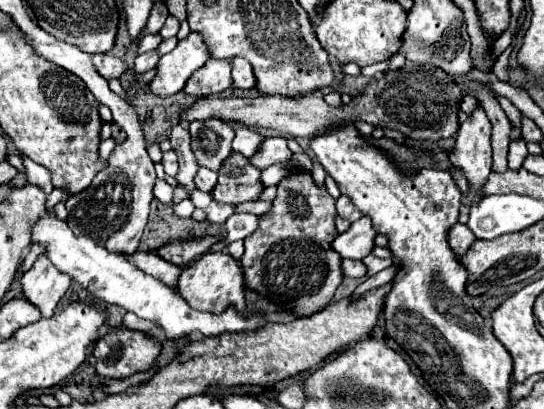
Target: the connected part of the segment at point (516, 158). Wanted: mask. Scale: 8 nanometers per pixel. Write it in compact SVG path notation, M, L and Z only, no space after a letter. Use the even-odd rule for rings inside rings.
M512 141L510 151L508 151L508 168L520 169L524 159L526 159L526 155L528 155L526 143L524 141Z

